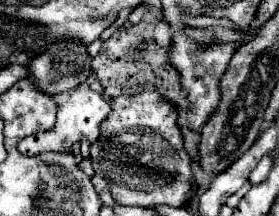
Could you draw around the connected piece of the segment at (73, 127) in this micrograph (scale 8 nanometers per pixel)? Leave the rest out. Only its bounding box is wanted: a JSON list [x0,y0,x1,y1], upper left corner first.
[17,86,111,156]

